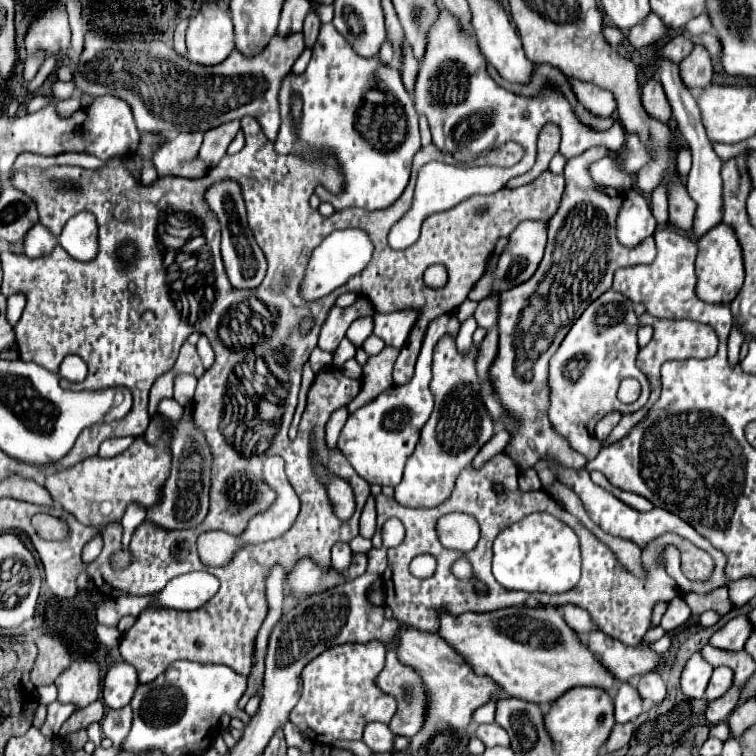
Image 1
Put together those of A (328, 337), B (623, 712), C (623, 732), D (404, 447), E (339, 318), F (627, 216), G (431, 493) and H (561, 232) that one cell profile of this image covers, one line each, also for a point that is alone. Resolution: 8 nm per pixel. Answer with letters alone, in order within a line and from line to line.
A E
B
C
D
F
G
H

